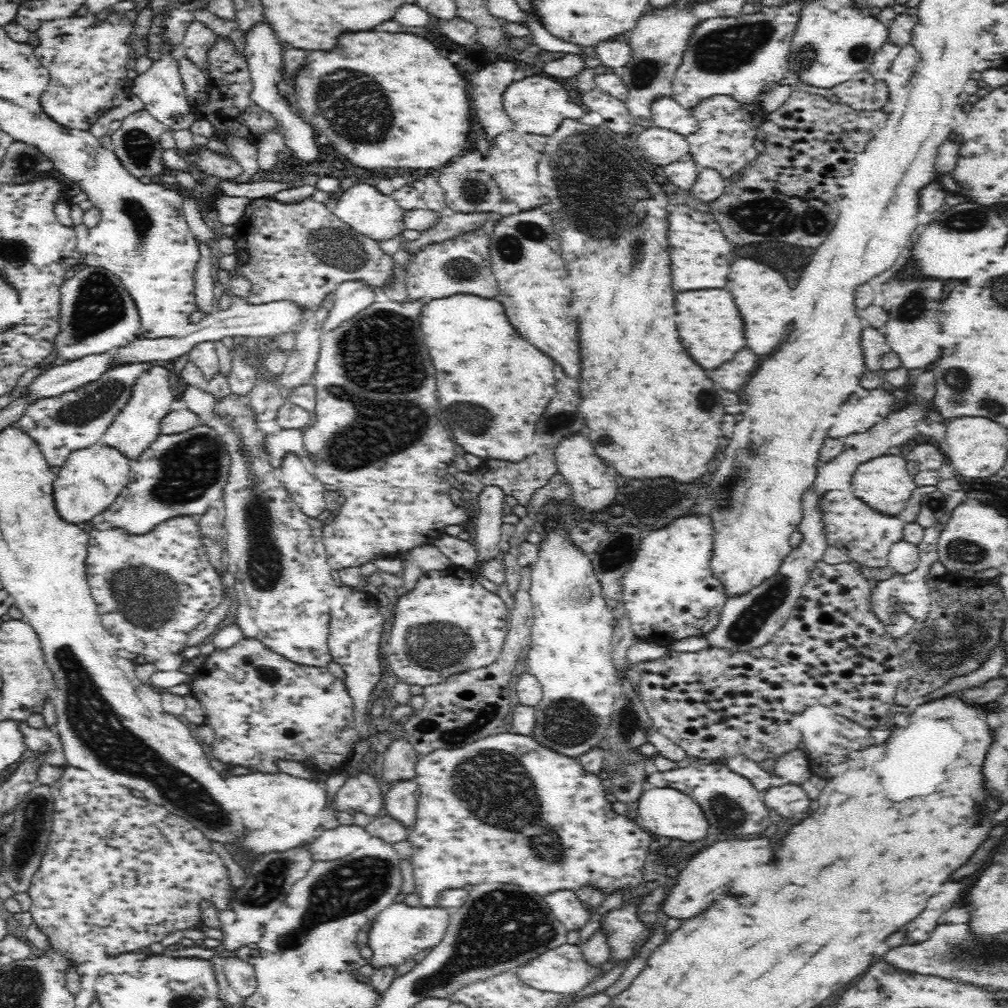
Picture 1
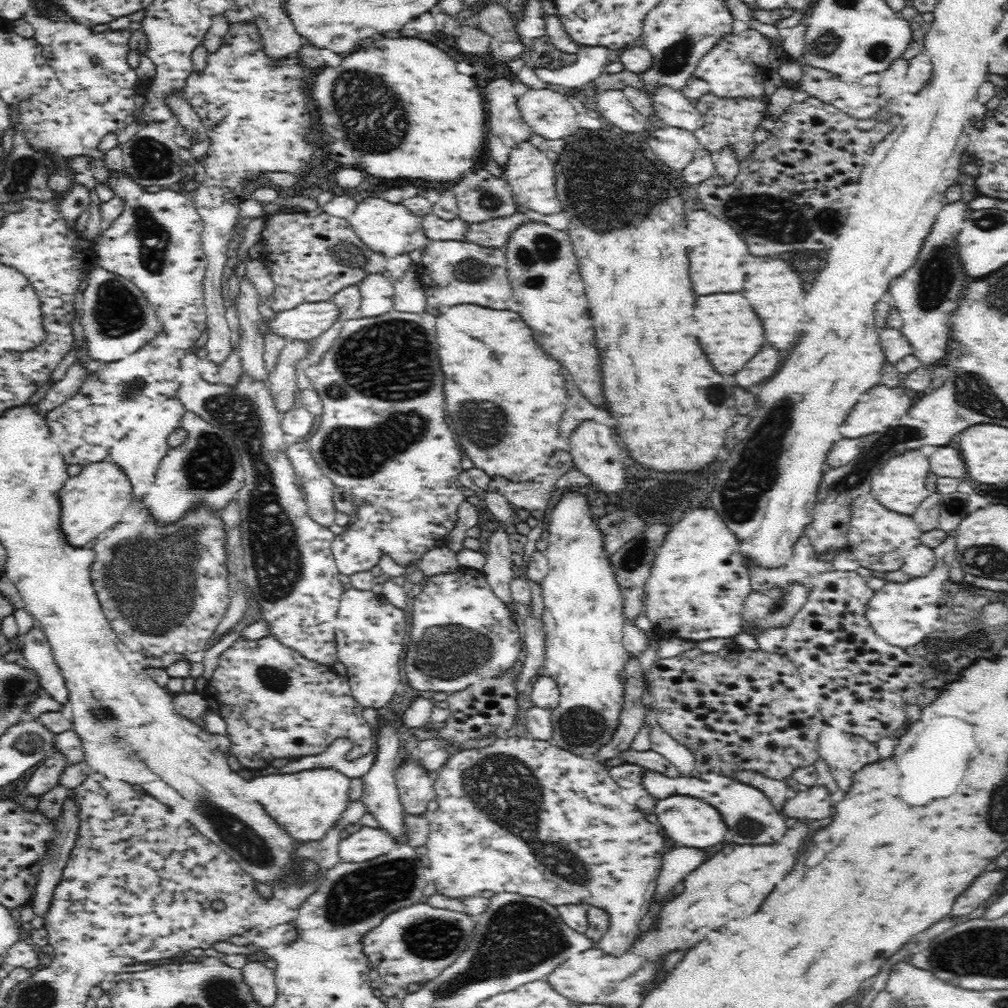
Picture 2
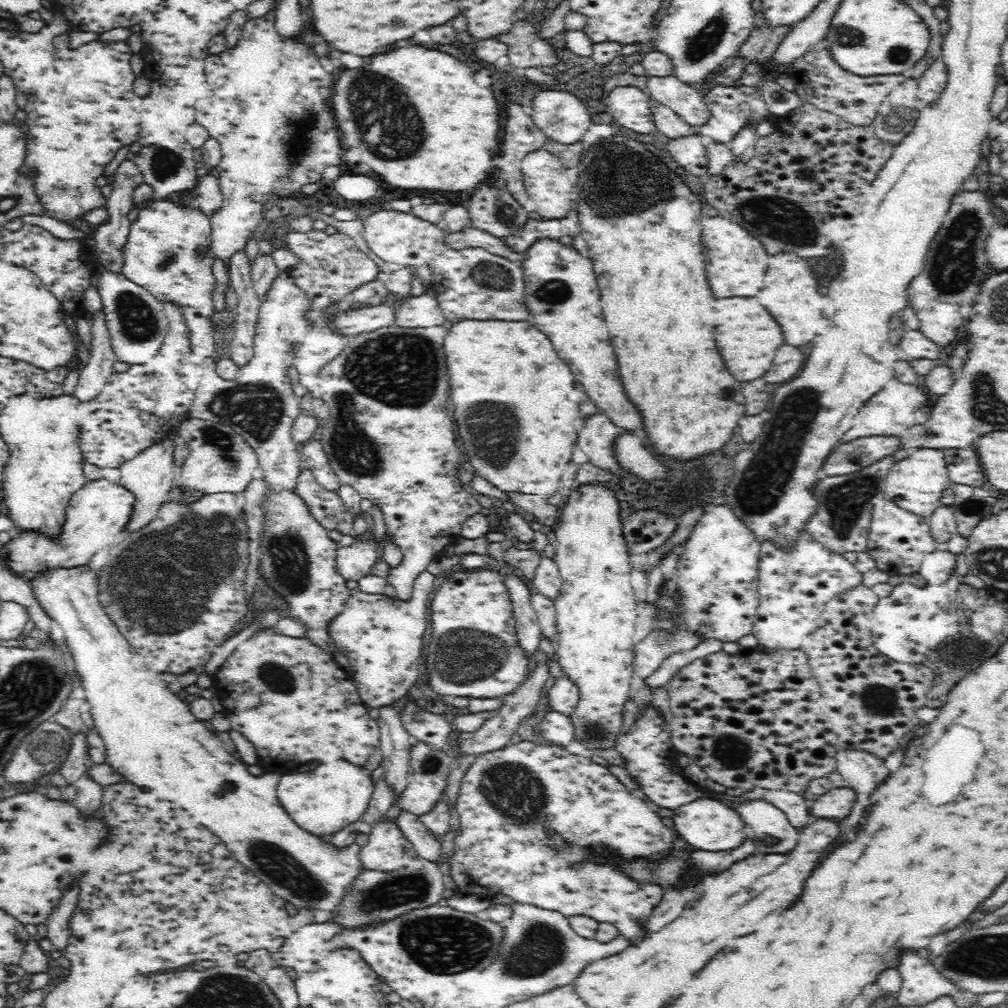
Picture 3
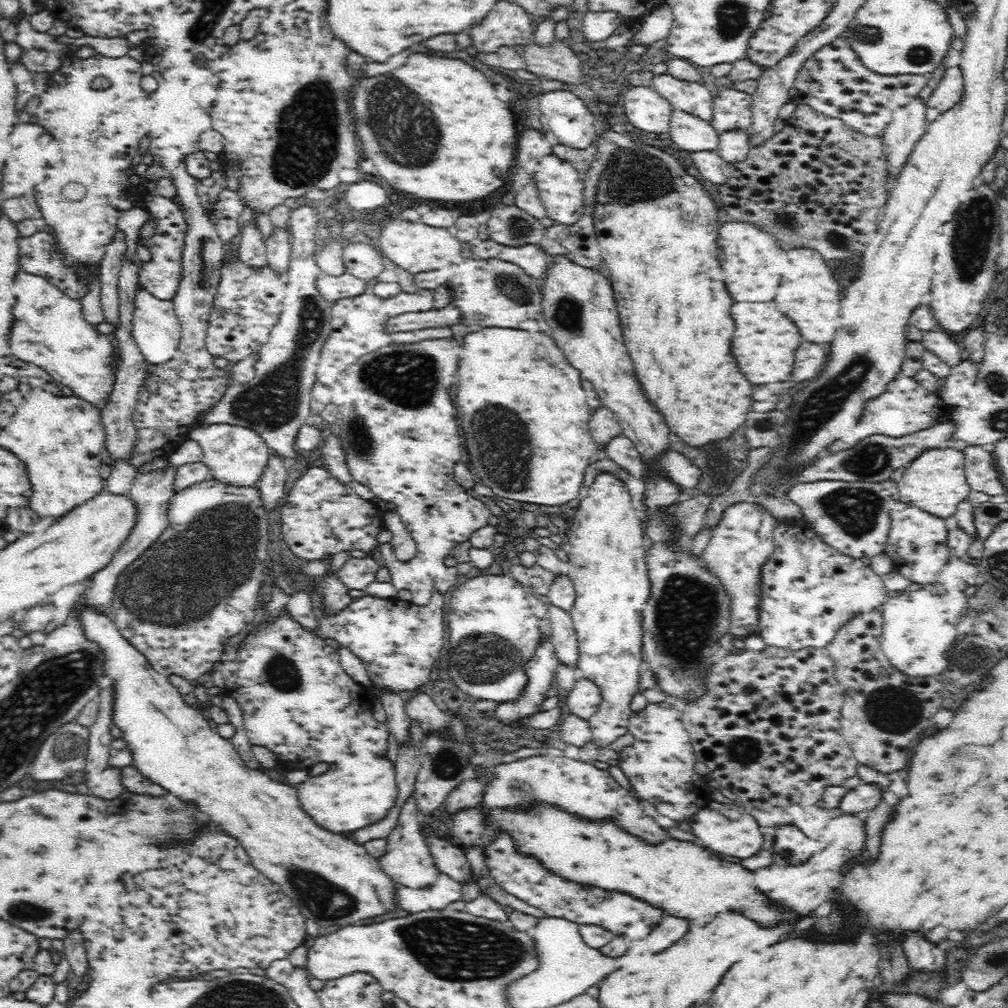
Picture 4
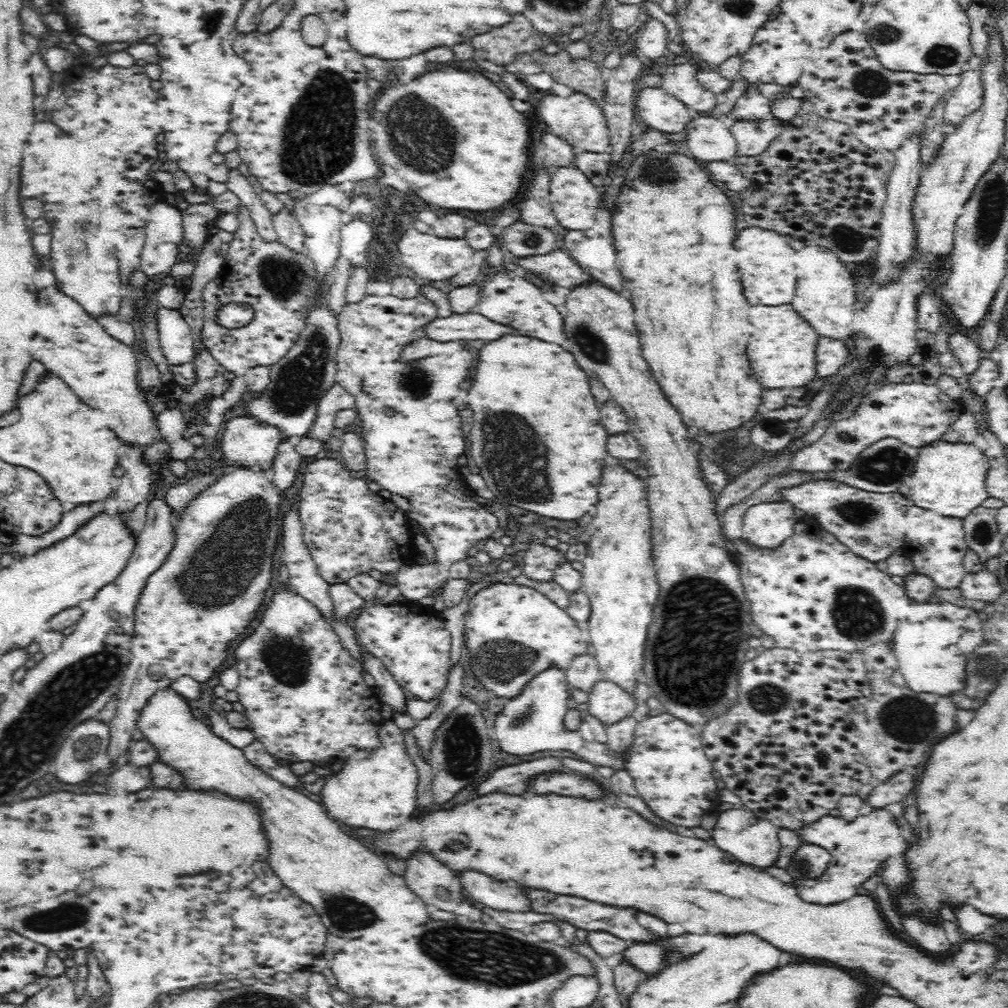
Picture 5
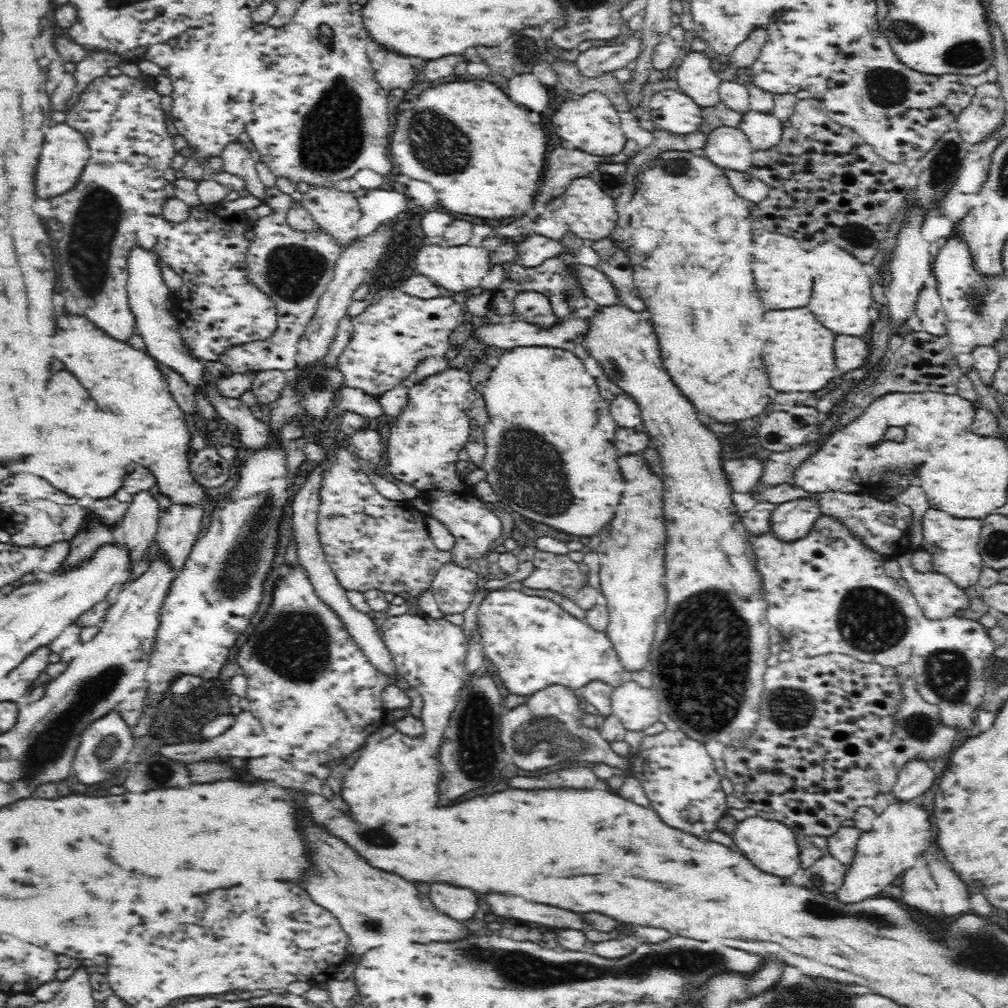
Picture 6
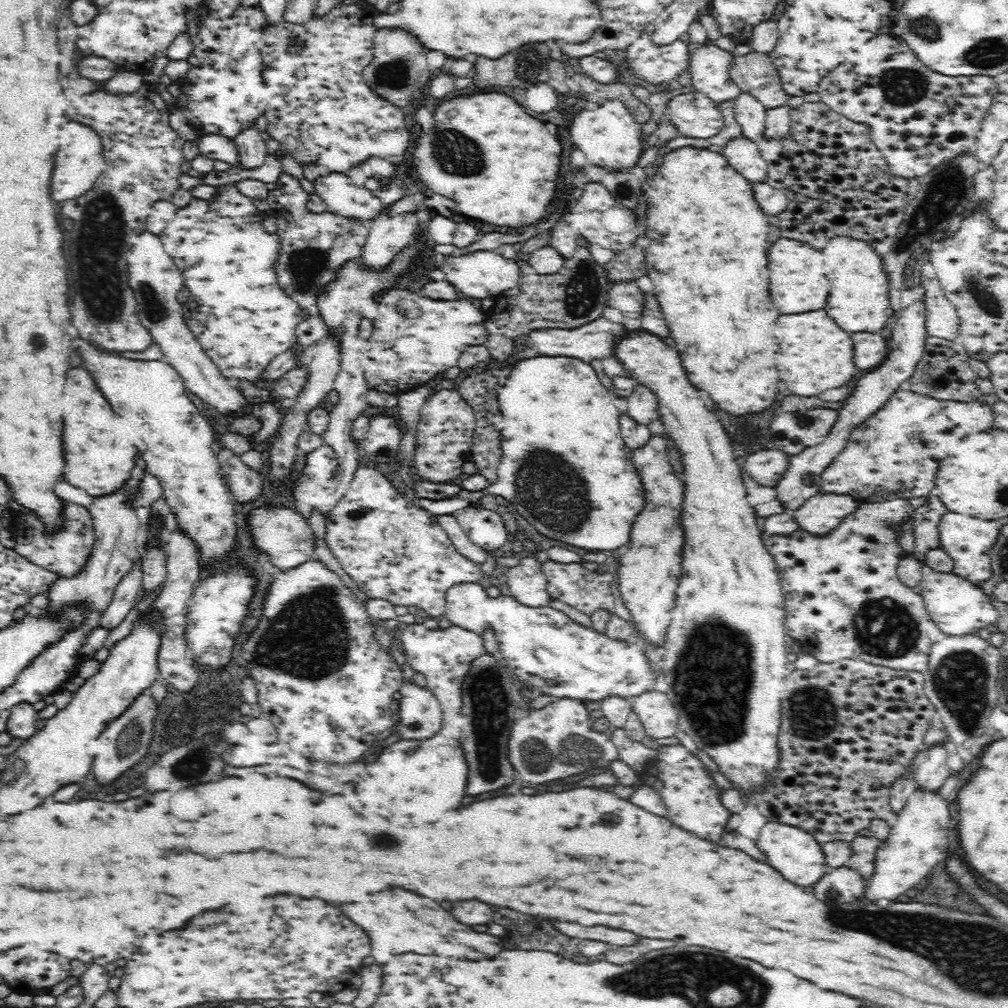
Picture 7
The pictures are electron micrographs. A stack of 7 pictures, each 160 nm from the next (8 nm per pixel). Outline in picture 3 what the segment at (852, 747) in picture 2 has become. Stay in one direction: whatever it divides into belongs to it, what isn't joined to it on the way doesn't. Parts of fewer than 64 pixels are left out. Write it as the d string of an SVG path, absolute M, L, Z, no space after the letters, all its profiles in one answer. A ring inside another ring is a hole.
M836 747L835 770L848 782L854 798L849 813L842 819L846 826L854 826L868 804L870 791L888 776L888 768L878 755L860 749Z

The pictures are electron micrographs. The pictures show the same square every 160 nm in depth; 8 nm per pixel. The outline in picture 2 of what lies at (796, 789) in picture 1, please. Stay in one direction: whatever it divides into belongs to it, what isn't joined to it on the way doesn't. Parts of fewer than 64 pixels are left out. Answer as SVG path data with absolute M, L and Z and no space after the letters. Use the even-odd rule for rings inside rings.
M818 785L806 788L806 790L798 790L794 796L783 800L779 812L796 821L828 818L830 804L826 802L826 796L830 794L828 789Z

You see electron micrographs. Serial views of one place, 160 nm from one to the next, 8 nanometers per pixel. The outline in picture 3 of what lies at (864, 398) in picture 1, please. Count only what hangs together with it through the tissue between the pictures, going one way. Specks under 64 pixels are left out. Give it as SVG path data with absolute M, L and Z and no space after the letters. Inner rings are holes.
M892 380L871 396L854 415L850 430L842 436L842 443L862 437L892 437L914 424L926 422L932 402L919 385L907 385Z

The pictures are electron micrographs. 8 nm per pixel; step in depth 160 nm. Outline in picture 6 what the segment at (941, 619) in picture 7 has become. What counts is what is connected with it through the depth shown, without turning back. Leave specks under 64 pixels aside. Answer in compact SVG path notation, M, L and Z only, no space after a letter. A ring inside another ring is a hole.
M913 550L896 557L901 566L902 578L908 582L908 590L914 595L917 605L926 617L937 619L958 615L970 606L970 597L964 589L956 588L946 577L935 572L920 573L912 569L910 558Z

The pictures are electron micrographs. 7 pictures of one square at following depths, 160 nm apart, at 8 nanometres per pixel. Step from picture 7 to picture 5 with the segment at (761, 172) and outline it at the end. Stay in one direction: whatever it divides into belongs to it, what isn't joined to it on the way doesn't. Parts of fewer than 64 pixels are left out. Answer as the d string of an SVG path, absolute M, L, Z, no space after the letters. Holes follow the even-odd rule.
M693 113L684 125L685 142L688 152L696 159L703 161L723 160L734 162L736 141L733 140L729 131L729 124L721 118L710 115L696 115Z

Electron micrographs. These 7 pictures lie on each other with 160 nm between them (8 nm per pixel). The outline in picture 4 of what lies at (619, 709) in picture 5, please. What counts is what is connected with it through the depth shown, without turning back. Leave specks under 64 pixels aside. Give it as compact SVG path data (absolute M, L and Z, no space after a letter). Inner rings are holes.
M576 677L574 686L564 696L564 706L570 714L586 720L599 704L599 690L590 681Z

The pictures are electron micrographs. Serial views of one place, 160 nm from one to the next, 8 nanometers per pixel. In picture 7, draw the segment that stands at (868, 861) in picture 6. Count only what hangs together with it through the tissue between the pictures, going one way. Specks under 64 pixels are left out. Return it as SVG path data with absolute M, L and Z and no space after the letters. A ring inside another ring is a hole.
M915 791L898 814L893 814L885 839L874 851L873 871L863 886L863 898L870 902L896 901L909 889L921 888L930 876L930 868L944 858L948 844L948 830L952 830L948 818L948 804L937 792Z

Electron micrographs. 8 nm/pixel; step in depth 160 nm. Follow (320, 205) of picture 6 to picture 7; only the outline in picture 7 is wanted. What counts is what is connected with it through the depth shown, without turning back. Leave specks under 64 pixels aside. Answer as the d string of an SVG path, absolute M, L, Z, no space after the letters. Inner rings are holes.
M322 173L313 183L313 194L322 201L325 212L360 224L367 224L381 214L383 204L379 197L356 186L344 174Z

